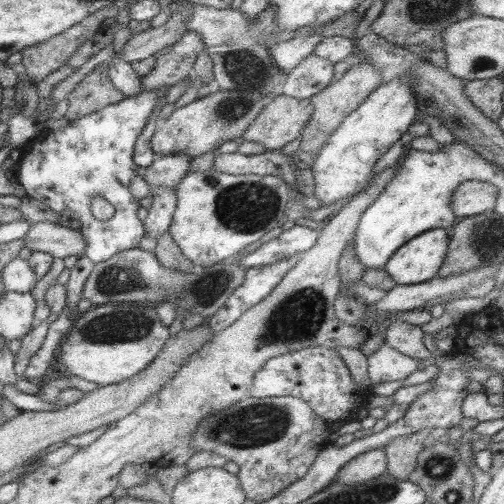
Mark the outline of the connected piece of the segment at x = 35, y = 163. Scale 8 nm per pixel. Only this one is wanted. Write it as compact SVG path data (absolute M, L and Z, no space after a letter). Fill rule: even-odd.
M152 89L151 91L141 91L140 93L137 93L133 96L124 96L119 102L116 102L115 104L108 104L107 106L104 106L103 108L100 108L95 112L90 112L89 114L82 116L77 120L68 122L67 125L62 129L58 129L55 131L51 130L49 134L47 134L45 138L41 138L41 140L34 139L23 148L22 155L20 159L16 162L16 183L18 184L20 194L26 195L28 198L37 200L38 202L45 204L45 206L49 208L49 210L57 213L59 216L63 215L69 219L74 219L77 220L77 222L81 223L81 227L78 230L79 233L81 233L81 237L83 237L83 241L85 241L85 249L83 249L83 255L88 260L91 260L91 262L93 262L94 264L97 264L99 262L105 262L105 260L108 260L109 258L111 258L111 256L117 254L117 252L122 252L124 250L138 247L139 242L141 242L141 239L143 239L143 236L145 234L143 224L141 223L141 220L139 220L139 218L137 218L136 216L137 209L140 208L138 200L131 196L131 193L129 193L131 177L136 172L138 172L138 167L133 164L133 161L131 161L131 154L133 152L133 144L135 142L135 139L141 132L141 130L143 130L143 126L145 126L147 118L149 114L151 114L151 110L155 108L155 104L157 104L157 101L158 92L156 89ZM96 195L103 195L103 199L105 199L111 205L111 207L115 209L115 213L113 214L113 216L111 216L111 219L105 220L103 222L95 220L95 218L93 218L93 216L90 214L90 202L91 200L93 200L93 198L96 197Z

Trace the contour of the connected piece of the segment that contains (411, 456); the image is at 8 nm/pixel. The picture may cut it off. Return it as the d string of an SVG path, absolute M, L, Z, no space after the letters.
M422 428L405 436L393 437L382 448L386 454L386 473L397 480L409 480L423 441L434 428Z

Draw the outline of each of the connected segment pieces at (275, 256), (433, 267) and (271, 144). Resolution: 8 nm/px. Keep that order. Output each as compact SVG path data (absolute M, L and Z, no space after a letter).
M296 226L287 231L282 231L277 238L259 246L259 248L237 258L235 265L252 268L267 266L273 262L279 262L283 258L289 258L293 254L301 254L315 245L318 233L305 226Z
M430 229L397 248L397 251L387 260L383 270L396 284L417 284L430 280L441 268L448 250L448 243L449 236L445 229Z
M274 94L271 100L242 132L244 141L262 144L266 149L280 149L299 137L313 112L309 99Z

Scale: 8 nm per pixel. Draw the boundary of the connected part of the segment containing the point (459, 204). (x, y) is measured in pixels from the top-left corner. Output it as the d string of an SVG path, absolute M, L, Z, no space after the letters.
M465 180L449 197L449 208L456 218L476 216L481 212L493 211L497 188L491 183Z

